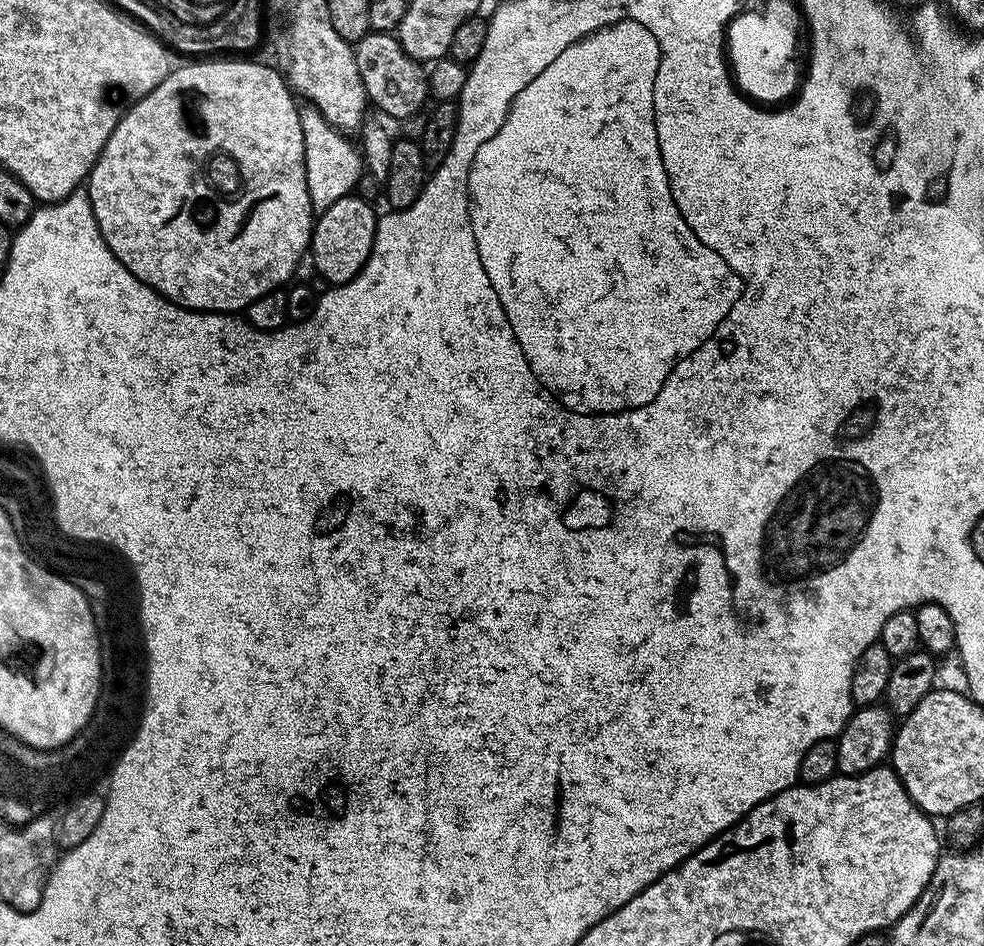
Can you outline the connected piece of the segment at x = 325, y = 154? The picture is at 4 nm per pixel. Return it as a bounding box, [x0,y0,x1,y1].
[300,106,365,214]

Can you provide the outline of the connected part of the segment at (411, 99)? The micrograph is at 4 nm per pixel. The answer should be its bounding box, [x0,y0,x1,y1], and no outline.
[354,31,430,122]

